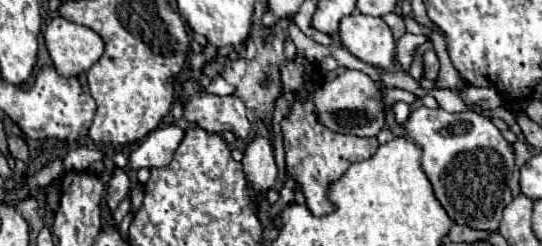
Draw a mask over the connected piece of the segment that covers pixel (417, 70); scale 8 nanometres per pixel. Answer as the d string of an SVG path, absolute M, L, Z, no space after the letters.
M427 40L416 51L416 56L414 58L414 62L412 62L409 73L418 82L418 84L421 85L421 87L428 88L430 90L434 87L435 81L430 82L430 80L426 80L423 75L423 54L427 47L433 47L430 40Z

